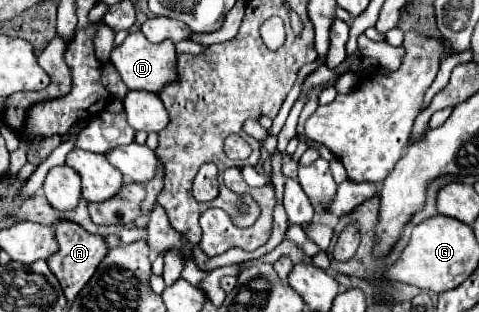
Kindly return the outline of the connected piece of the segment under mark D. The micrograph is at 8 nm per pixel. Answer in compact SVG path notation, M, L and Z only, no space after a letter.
M140 31L128 33L122 45L116 45L110 53L110 61L120 73L122 81L126 83L128 89L144 89L144 91L154 91L160 93L162 85L170 83L176 79L176 53L174 53L174 43L150 43L144 39Z

